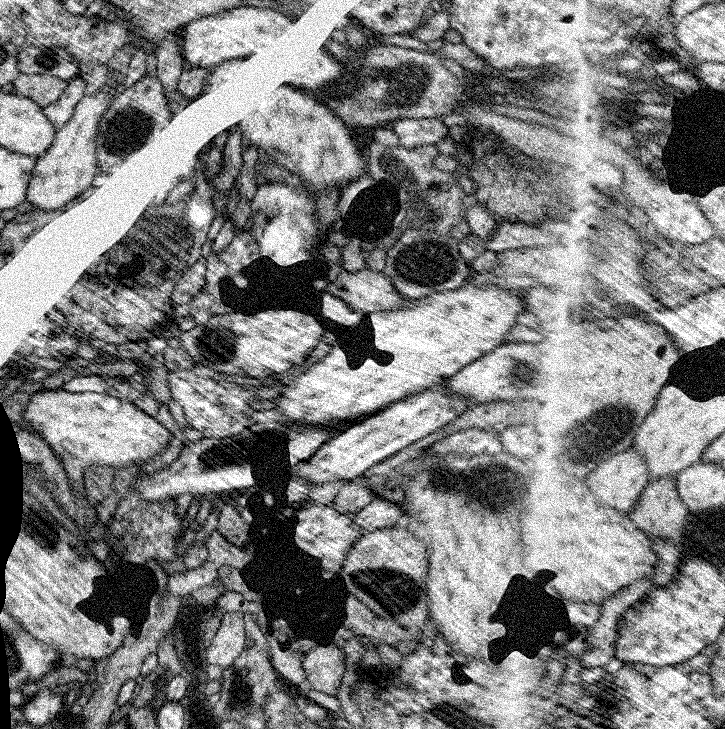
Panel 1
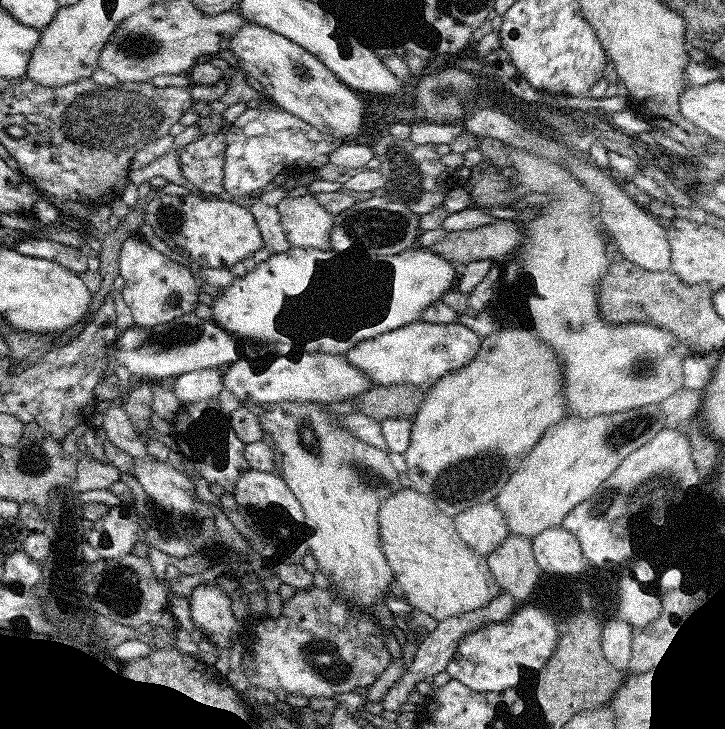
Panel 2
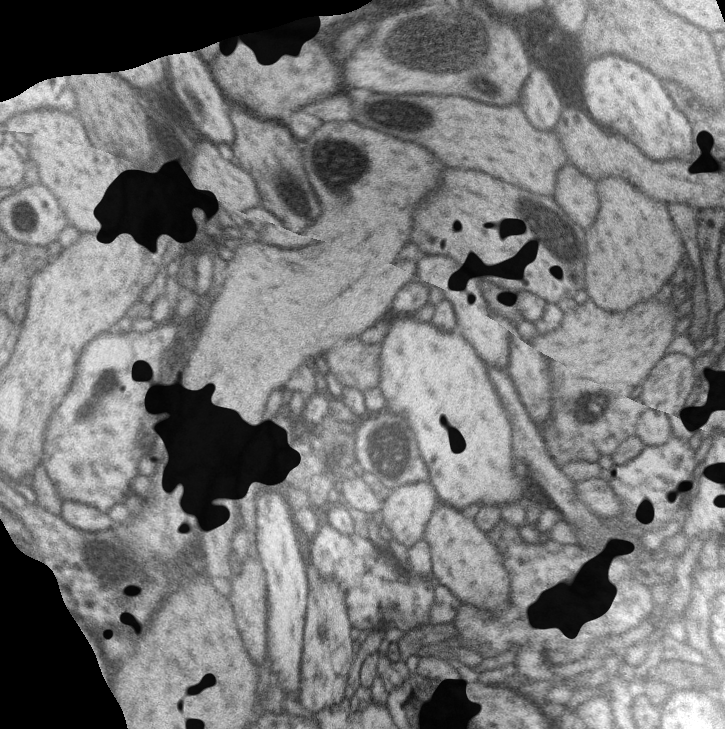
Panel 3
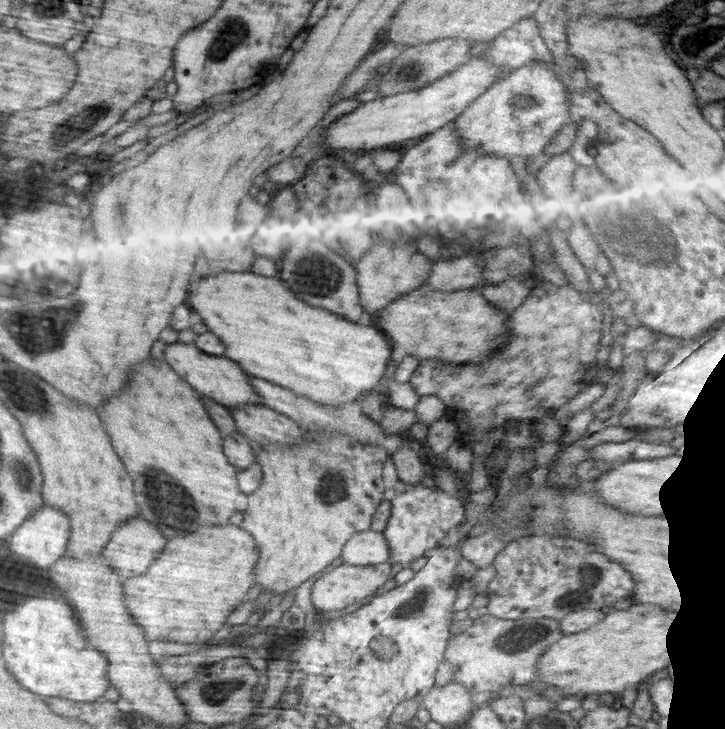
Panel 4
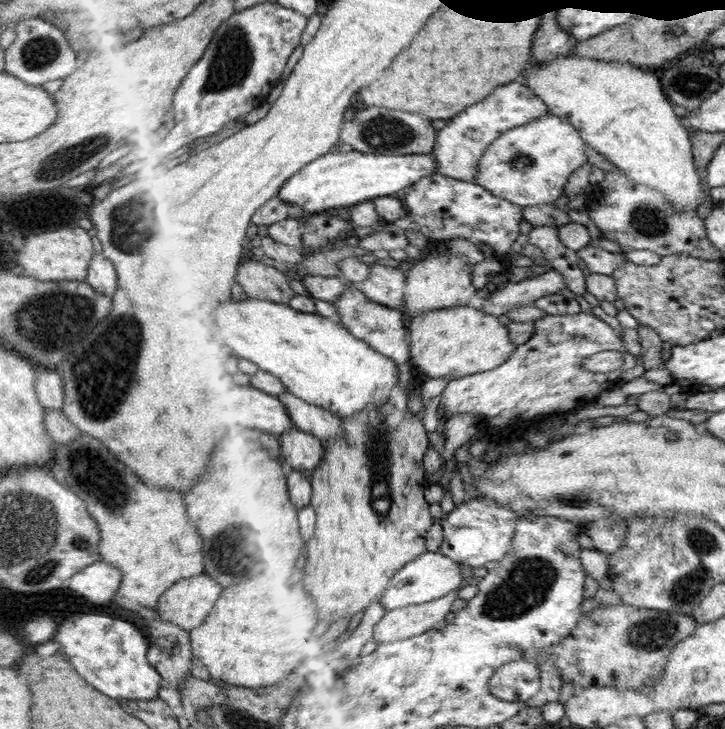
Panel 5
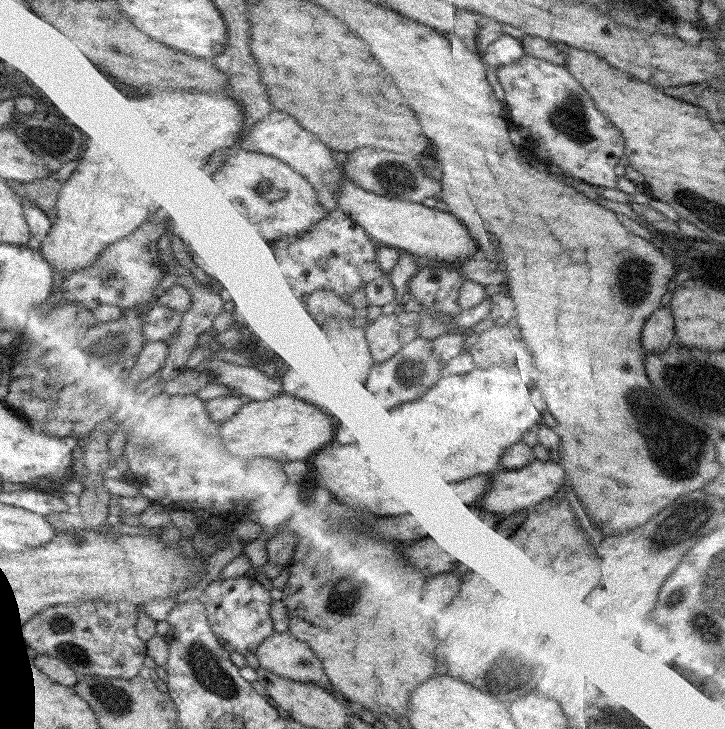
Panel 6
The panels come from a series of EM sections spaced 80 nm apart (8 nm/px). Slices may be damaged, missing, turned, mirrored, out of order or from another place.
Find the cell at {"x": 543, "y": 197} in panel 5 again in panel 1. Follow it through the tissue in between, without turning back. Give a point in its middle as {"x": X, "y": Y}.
{"x": 305, "y": 135}

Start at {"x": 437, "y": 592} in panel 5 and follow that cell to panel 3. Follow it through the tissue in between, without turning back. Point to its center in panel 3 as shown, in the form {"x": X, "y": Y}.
{"x": 653, "y": 426}

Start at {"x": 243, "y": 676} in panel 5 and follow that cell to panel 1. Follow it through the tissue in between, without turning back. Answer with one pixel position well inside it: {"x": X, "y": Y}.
{"x": 586, "y": 548}

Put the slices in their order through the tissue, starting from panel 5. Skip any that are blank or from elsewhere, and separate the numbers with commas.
5, 6, 4, 3, 2, 1

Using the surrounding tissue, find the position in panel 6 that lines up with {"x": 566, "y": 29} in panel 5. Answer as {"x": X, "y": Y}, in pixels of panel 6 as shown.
{"x": 225, "y": 54}

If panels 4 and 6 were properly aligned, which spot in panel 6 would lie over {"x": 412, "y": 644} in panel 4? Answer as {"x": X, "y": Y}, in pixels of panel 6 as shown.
{"x": 204, "y": 716}

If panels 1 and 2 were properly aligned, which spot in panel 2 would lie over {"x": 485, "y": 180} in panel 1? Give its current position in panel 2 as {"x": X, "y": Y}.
{"x": 479, "y": 175}

